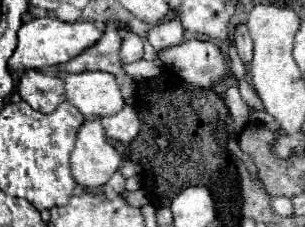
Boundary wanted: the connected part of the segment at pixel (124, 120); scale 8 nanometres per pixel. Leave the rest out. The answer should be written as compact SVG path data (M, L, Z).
M126 104L118 114L104 116L102 126L104 126L108 138L120 140L120 142L130 142L140 132L140 118L138 118L134 106Z

